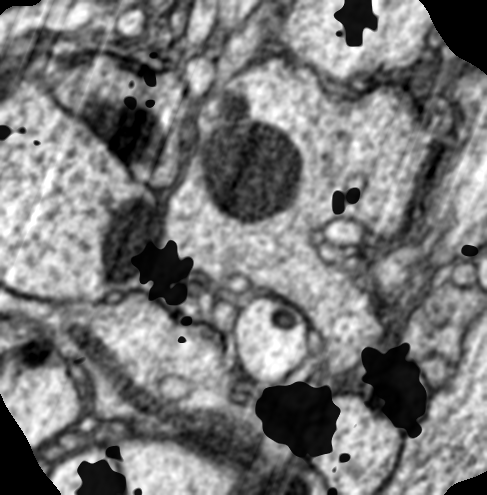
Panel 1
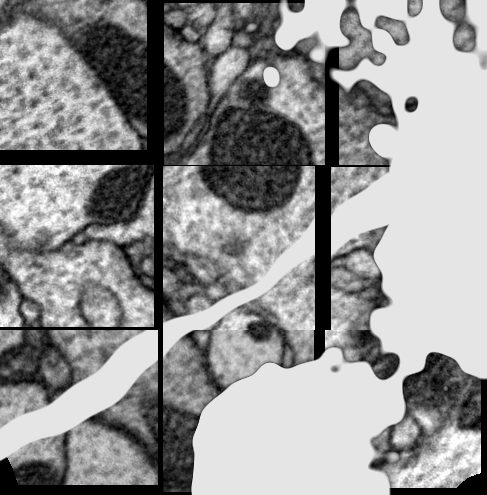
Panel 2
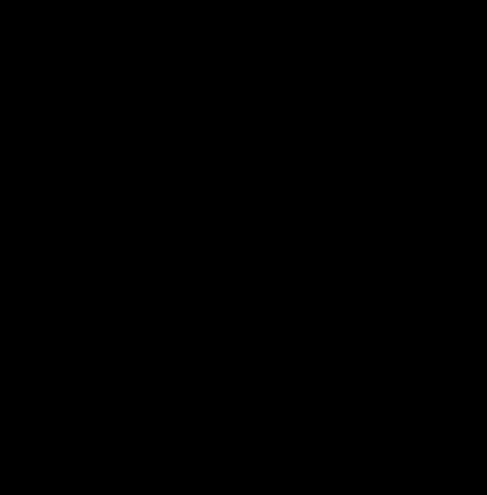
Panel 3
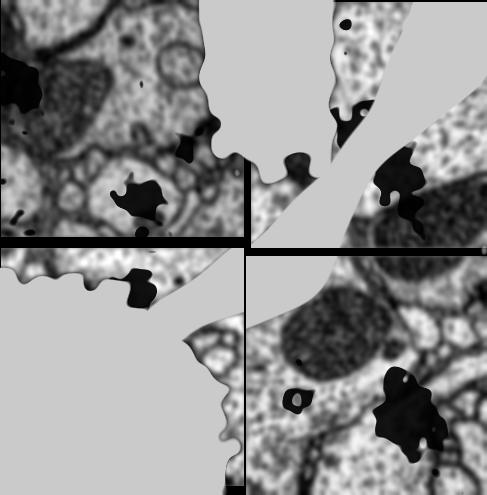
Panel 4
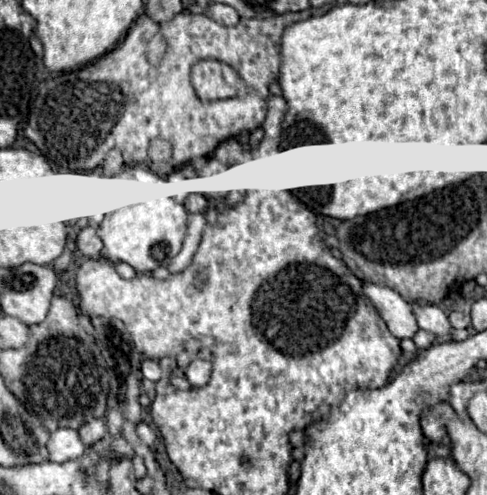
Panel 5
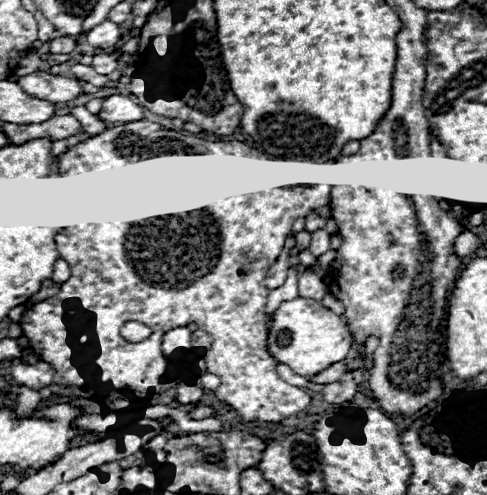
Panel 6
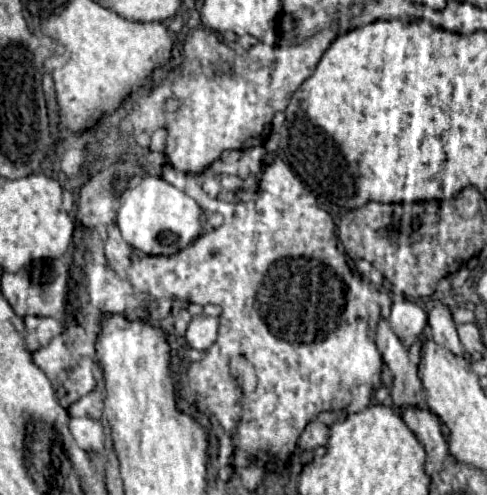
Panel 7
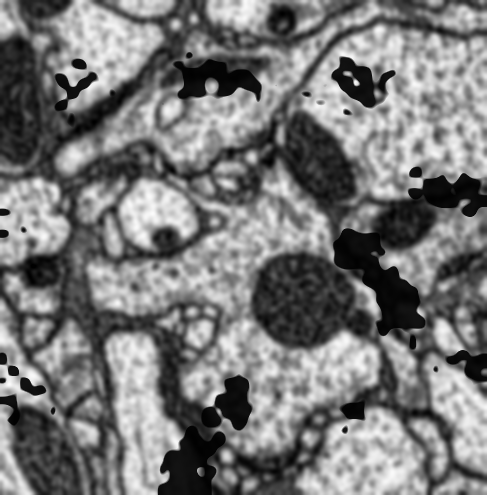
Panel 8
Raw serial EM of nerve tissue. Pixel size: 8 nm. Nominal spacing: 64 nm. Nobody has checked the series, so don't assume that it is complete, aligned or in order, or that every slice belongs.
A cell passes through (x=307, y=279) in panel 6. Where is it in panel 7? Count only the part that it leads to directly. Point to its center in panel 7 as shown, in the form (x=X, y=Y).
(x=213, y=186)

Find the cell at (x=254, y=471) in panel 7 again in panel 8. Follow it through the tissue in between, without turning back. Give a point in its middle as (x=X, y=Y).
(x=253, y=483)

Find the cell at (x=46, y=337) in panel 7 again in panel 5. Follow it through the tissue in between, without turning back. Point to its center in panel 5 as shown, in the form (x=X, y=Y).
(x=6, y=333)

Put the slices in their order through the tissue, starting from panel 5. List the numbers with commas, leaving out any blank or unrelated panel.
5, 4, 2, 6, 1, 8, 7

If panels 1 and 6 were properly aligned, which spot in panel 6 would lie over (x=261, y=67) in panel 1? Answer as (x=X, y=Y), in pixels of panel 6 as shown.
(x=78, y=152)

